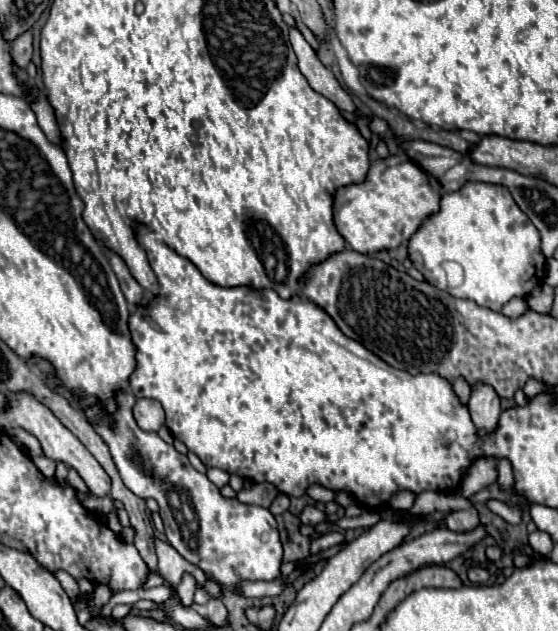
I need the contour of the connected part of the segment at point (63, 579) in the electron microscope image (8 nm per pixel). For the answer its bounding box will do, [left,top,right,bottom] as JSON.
[54,570,79,600]

